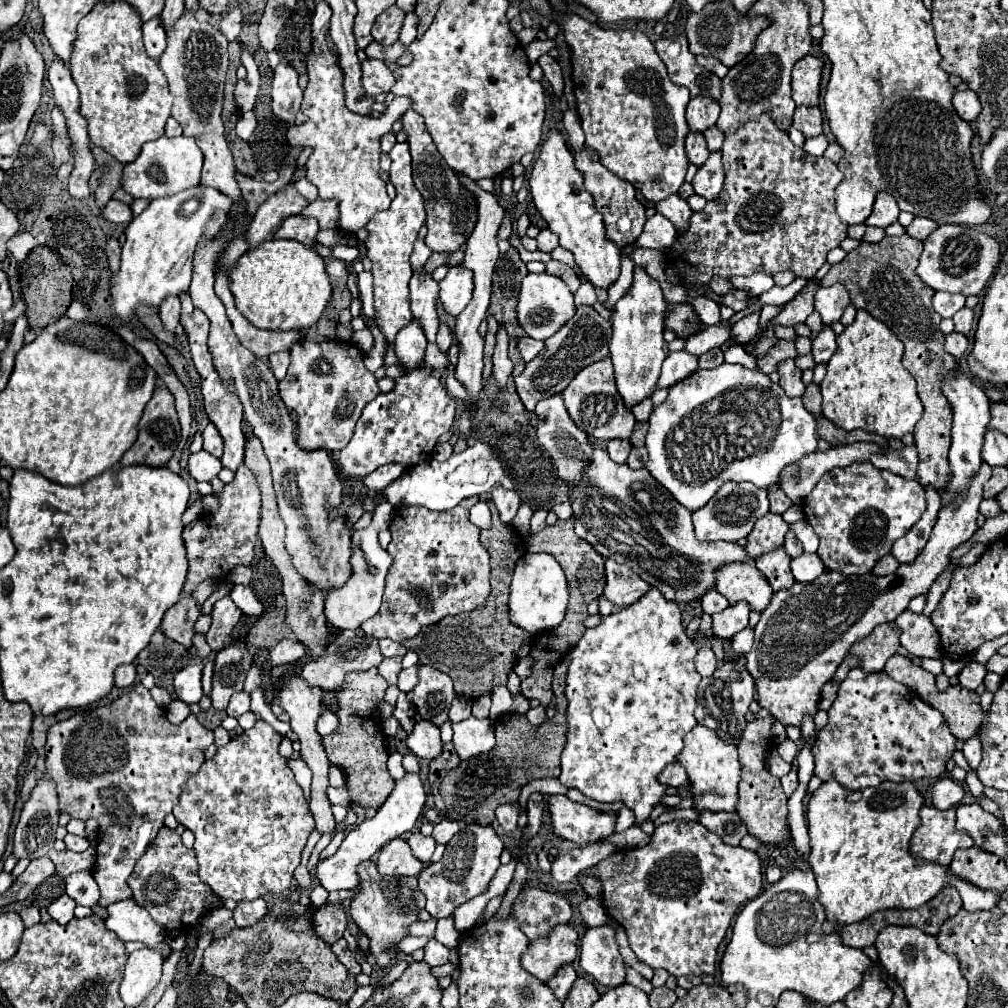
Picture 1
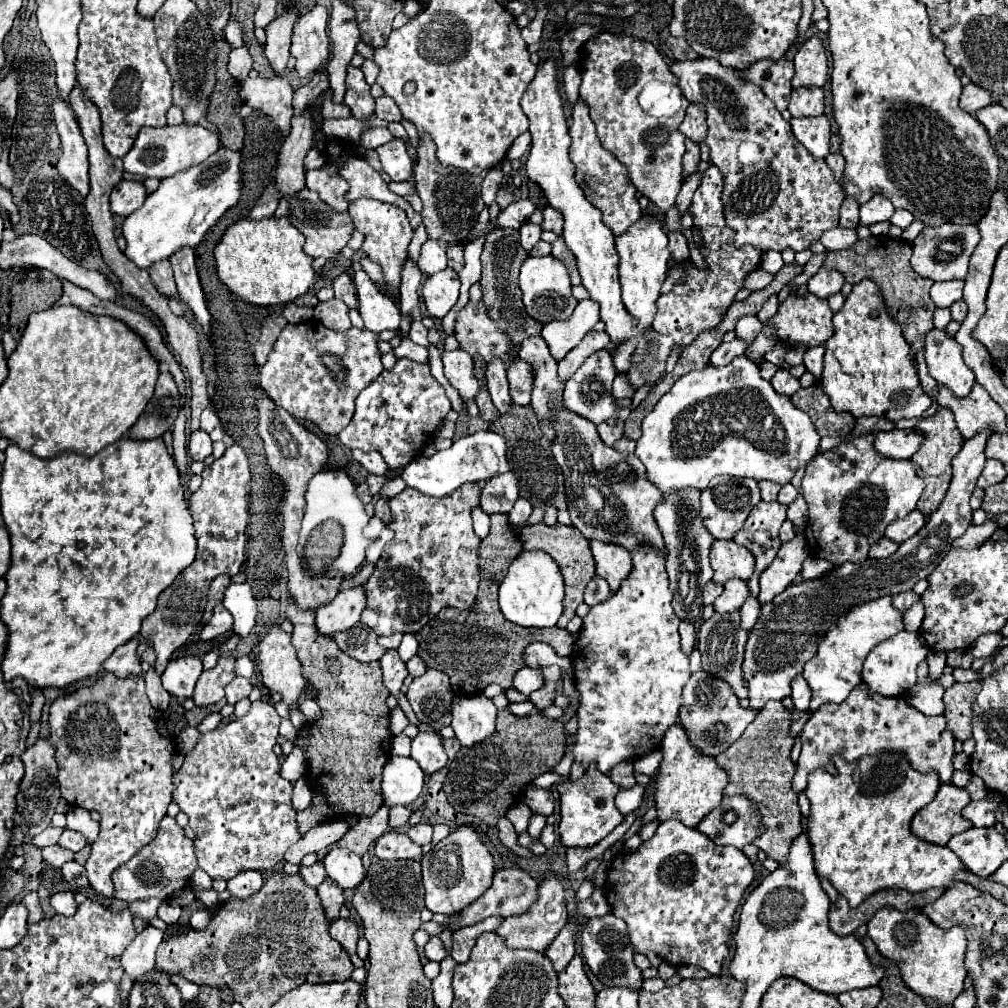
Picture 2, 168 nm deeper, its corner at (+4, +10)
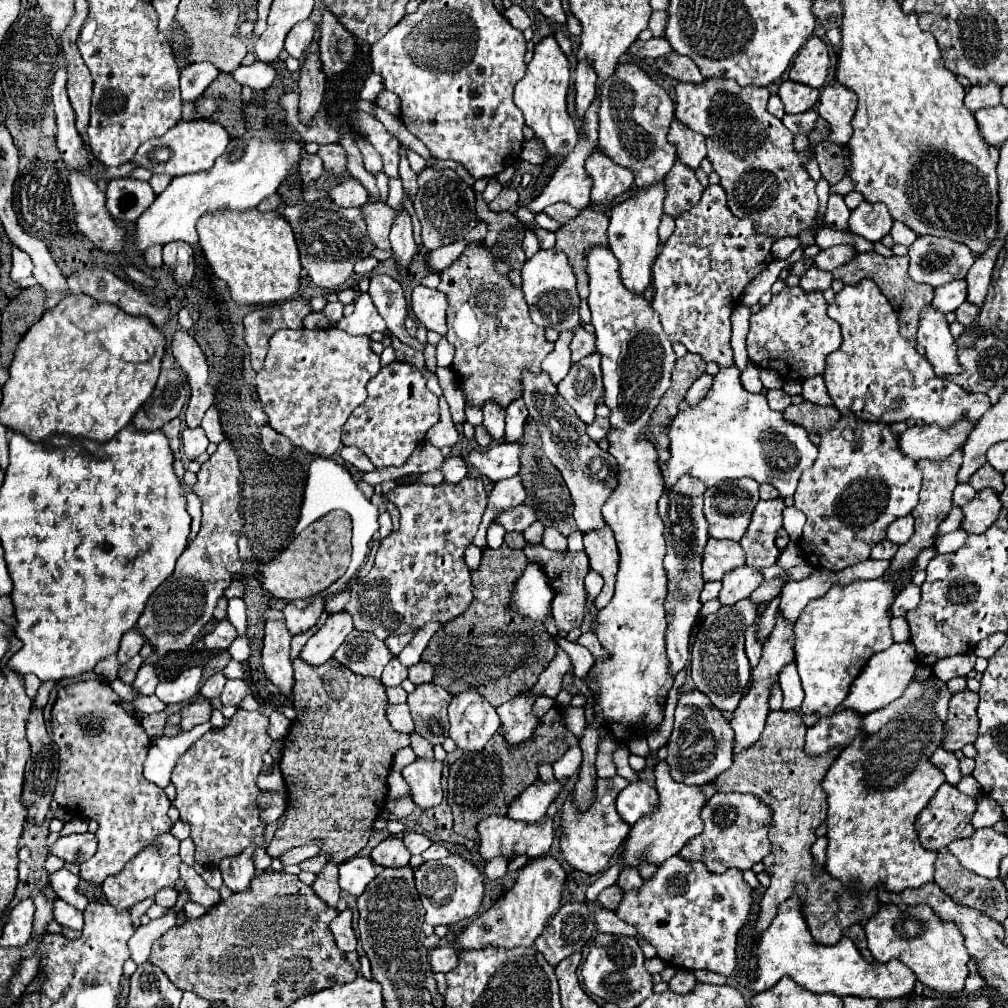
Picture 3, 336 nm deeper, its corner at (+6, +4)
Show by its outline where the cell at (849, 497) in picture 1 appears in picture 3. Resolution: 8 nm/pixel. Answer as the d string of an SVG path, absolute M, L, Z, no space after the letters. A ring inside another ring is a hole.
M840 417L840 421L822 435L818 457L814 465L802 473L798 489L794 493L794 507L806 515L804 535L800 539L804 559L812 567L828 571L842 571L860 561L866 561L872 547L886 539L886 527L894 519L908 515L916 507L920 483L922 475L916 469L916 461L900 453L898 433L894 433L890 425L860 421L858 417ZM844 427L852 427L854 431L854 437L850 441L842 437Z

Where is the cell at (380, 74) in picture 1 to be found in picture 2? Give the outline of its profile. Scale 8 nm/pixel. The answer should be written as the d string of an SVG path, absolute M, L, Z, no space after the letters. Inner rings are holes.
M366 59L364 63L362 63L362 71L364 71L364 75L366 75L366 83L376 83L376 77L378 77L378 65L372 61L372 59Z

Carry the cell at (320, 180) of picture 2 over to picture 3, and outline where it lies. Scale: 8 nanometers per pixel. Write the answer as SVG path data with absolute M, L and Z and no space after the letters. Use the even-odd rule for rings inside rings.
M350 177L330 191L330 199L338 207L362 207L368 199L368 191L358 179Z

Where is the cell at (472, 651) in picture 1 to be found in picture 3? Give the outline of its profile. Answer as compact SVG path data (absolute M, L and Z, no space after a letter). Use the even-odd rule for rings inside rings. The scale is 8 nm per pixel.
M506 543L500 549L484 549L480 567L472 571L472 605L462 617L444 623L424 649L422 661L432 663L436 669L434 683L450 695L474 689L484 695L490 705L498 707L522 689L530 691L538 675L556 655L558 645L544 625L532 625L532 621L524 621L524 617L516 617L516 613L508 609L512 585L516 585L516 577L520 577L526 565L528 559L524 551L512 549Z

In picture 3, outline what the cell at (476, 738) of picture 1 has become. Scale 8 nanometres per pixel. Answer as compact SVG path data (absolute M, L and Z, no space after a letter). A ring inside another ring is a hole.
M476 691L452 695L448 705L450 739L462 751L480 751L498 731L500 719L496 709Z

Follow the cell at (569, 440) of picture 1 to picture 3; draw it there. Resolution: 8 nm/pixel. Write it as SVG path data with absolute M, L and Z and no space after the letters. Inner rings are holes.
M582 327L576 329L572 341L570 341L570 351L572 351L572 363L578 363L582 357L588 357L590 353L596 351L594 345L594 335L584 331Z

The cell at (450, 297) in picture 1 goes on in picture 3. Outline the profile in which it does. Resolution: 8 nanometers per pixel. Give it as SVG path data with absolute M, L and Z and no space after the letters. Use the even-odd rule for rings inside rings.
M414 287L412 291L412 311L418 321L428 329L440 335L446 335L446 297L436 289Z

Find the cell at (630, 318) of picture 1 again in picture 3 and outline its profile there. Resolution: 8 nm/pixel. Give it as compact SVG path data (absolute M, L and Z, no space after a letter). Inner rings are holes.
M664 181L650 185L648 189L634 187L634 195L626 201L618 203L610 213L608 241L610 249L620 261L620 277L622 283L638 293L644 293L652 281L652 265L658 257L658 225L662 217L662 201L664 201Z

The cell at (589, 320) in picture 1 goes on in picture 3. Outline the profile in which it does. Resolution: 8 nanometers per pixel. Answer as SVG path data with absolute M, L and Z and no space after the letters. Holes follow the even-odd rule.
M516 399L514 403L510 403L506 407L506 435L504 435L506 443L520 441L526 419L528 419L528 409L522 399Z

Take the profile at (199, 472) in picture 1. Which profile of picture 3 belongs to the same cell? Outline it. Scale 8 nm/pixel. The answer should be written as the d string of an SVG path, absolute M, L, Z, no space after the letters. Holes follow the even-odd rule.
M186 427L182 431L182 447L184 447L184 453L188 459L196 459L200 453L204 453L208 447L208 439L206 439L202 427L196 427L196 429Z

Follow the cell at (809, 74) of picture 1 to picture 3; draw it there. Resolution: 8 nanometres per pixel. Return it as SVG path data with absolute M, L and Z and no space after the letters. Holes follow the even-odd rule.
M810 37L798 51L788 75L792 81L820 89L826 81L828 67L830 67L830 55L826 43L820 37Z

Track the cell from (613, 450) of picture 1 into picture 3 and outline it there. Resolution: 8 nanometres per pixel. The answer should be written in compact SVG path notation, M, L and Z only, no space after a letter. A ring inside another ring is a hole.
M596 417L596 419L594 419L590 425L588 425L586 433L588 433L588 437L592 437L594 441L600 441L602 437L606 437L608 429L610 429L608 419L606 419L606 417Z

